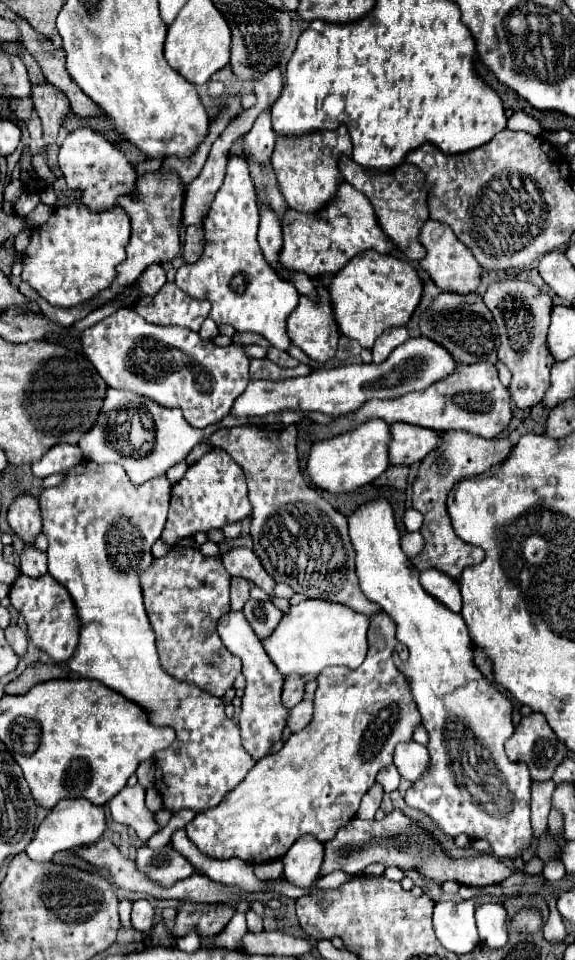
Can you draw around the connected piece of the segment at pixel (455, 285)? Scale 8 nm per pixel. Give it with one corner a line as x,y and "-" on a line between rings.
429,219
421,229
419,241
423,243
423,247
427,251
421,261
421,267
431,275
431,279
435,281
437,287
441,287
445,291
455,291
455,293
471,293
479,285
481,267
475,261
475,257
471,255
471,251
467,247
463,247
463,243
455,237
451,227

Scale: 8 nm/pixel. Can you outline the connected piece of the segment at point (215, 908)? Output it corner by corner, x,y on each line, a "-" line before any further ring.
181,903
177,909
177,925
173,935
183,937
193,927
201,937
215,935
223,931
223,927
233,917
233,909
225,905
207,905
207,903

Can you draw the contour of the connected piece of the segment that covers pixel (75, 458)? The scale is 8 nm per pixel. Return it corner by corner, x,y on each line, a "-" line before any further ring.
57,443
55,447
51,447
51,451
47,451
41,461
37,461
33,465
33,475
39,479
45,479
53,473
65,473
71,467
79,465
81,461
81,451
77,445
69,445
69,443

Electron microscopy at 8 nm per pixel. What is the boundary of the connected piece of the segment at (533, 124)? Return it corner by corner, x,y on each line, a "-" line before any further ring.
522,110
514,111
507,120
507,128
513,131
527,131
535,136
541,135
544,130
535,118
527,115

